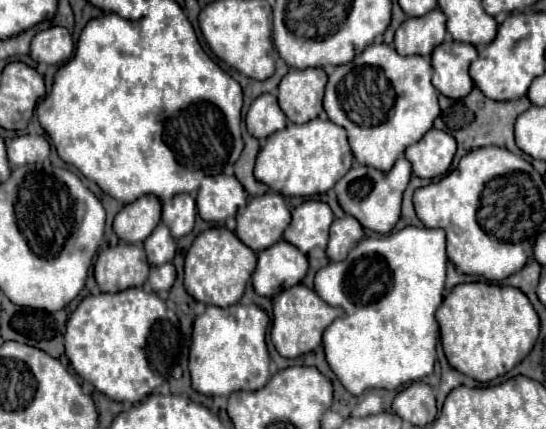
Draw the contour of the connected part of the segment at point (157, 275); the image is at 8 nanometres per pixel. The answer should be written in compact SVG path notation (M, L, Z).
M172 262L162 264L162 266L152 266L150 276L148 276L148 288L156 294L166 294L176 278L176 268Z

